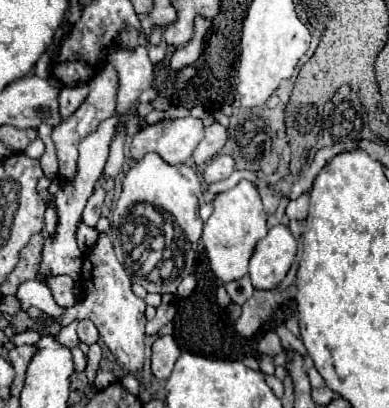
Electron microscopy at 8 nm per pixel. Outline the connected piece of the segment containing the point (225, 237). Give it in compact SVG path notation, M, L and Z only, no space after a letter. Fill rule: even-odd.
M241 180L235 188L215 196L213 214L205 222L201 240L205 244L211 270L219 280L223 280L223 282L239 280L249 272L249 260L255 252L255 246L267 234L265 220L267 220L267 216L263 212L261 196L259 196L257 188L247 180Z

